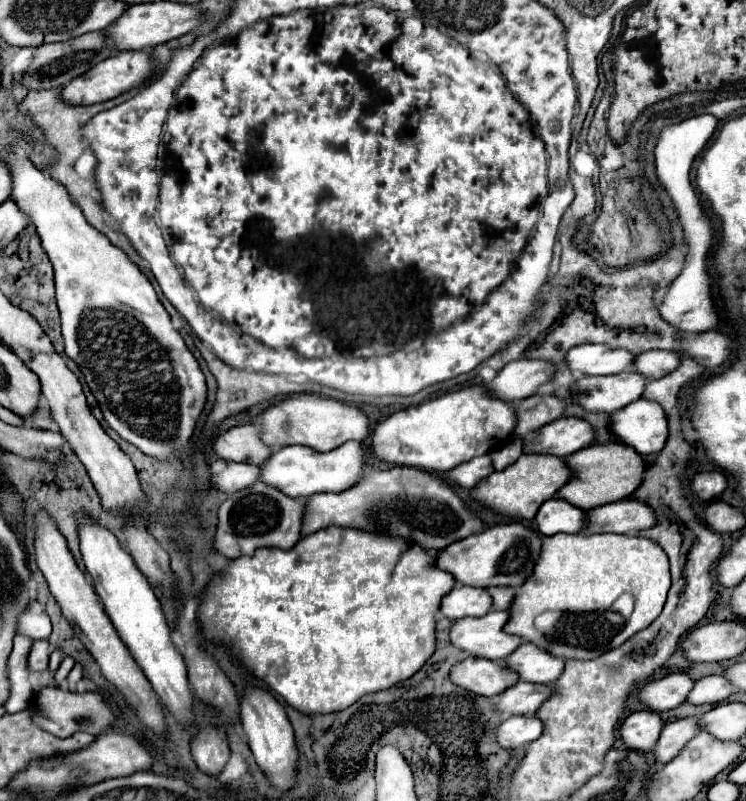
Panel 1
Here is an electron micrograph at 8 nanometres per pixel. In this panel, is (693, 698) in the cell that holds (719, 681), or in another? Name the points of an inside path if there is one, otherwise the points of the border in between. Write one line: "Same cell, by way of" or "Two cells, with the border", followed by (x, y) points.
Same cell, by way of (706, 691)

